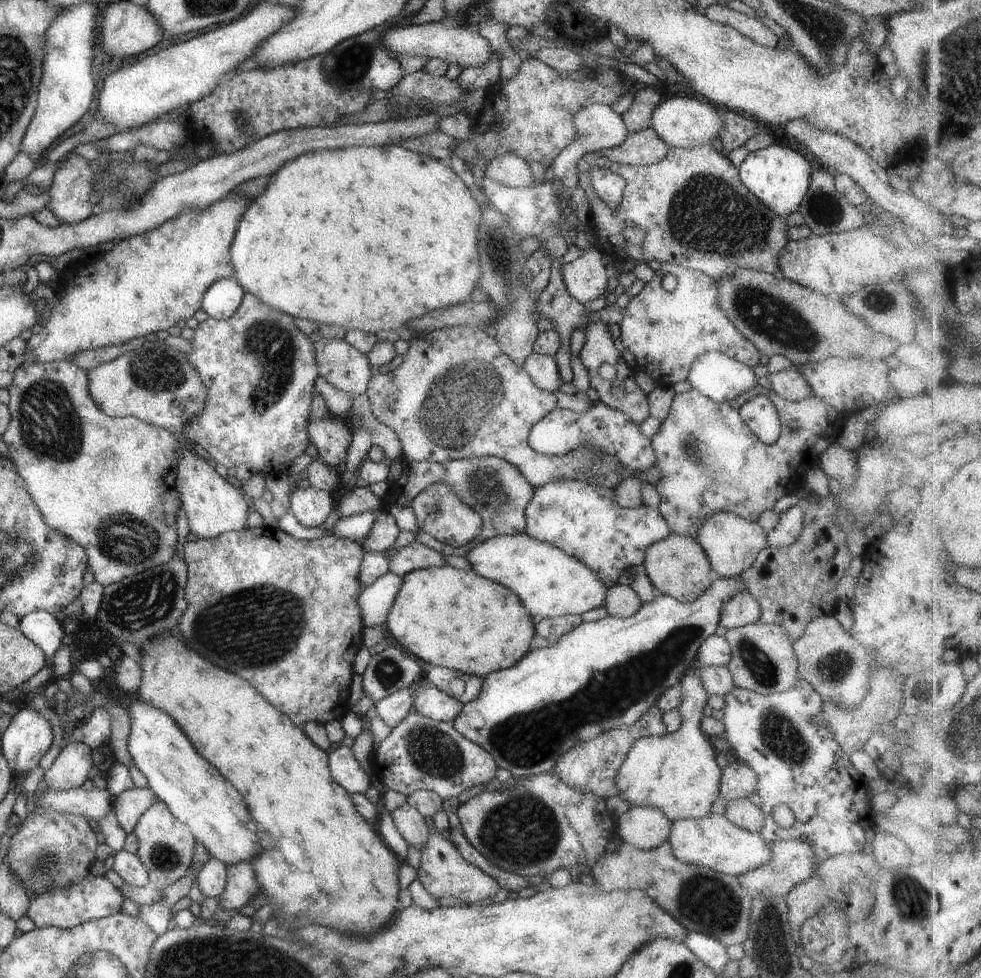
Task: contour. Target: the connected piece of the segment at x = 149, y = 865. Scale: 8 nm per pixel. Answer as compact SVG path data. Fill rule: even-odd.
M155 800L139 816L134 827L134 834L138 841L135 854L145 866L148 873L148 883L152 888L159 891L165 889L176 882L190 866L194 855L195 839L188 827L176 820L163 802Z

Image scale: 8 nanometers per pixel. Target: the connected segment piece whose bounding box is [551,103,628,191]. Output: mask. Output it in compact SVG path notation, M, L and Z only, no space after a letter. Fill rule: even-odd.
M593 103L579 109L573 114L573 124L576 127L578 138L553 160L551 170L553 175L561 180L561 184L569 191L572 191L578 185L576 175L576 161L586 152L595 150L606 150L620 146L627 137L628 131L625 123L610 106Z

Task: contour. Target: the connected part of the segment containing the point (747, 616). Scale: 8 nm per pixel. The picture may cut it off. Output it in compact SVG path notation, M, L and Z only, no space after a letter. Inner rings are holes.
M747 590L735 594L721 608L718 624L726 629L746 626L758 621L760 616L760 607Z

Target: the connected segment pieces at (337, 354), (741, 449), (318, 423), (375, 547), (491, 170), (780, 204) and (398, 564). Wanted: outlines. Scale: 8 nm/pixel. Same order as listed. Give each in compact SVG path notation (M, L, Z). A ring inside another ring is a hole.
M313 338L315 363L318 377L323 378L335 389L351 396L365 393L369 378L375 370L370 366L366 354L358 352L353 346L346 344L342 339L318 339Z
M759 385L744 391L736 398L721 403L712 402L692 387L683 393L675 393L665 419L659 429L650 437L654 453L654 466L659 470L660 479L655 484L660 502L656 510L668 525L670 533L696 538L705 519L712 513L734 513L747 521L770 510L783 496L797 493L803 488L806 471L819 465L819 456L837 436L841 415L819 398L809 396L801 401L785 401L772 390ZM763 394L776 409L780 420L780 435L770 446L761 443L756 435L741 421L738 409L751 396Z
M328 413L327 416L309 420L307 435L315 445L319 460L331 467L341 466L340 460L346 458L346 451L351 441L349 423L343 417Z
M384 510L375 512L375 521L371 526L371 531L367 534L361 544L365 551L384 553L401 533L396 526L395 520Z
M510 153L502 154L487 164L484 176L486 180L507 187L535 185L532 182L529 164Z
M774 143L763 149L749 151L746 160L738 169L740 182L749 193L767 206L767 209L783 218L798 211L809 187L810 174L811 166L801 154Z
M412 541L404 548L397 550L388 558L388 571L403 577L416 569L441 567L446 565L445 557L439 552Z

